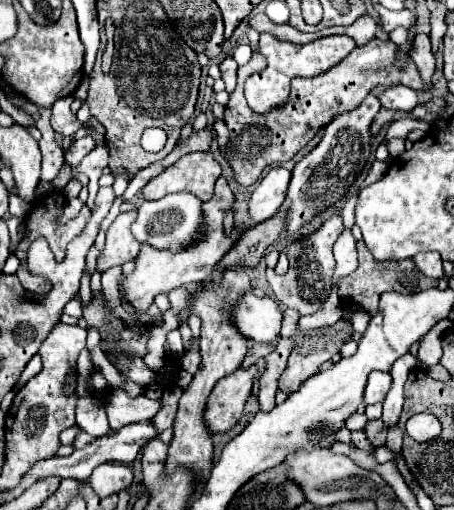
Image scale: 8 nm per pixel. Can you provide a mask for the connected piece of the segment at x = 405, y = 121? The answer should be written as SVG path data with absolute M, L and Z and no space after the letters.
M401 116L401 118L397 118L395 122L389 124L389 128L387 128L387 140L391 140L391 138L407 138L407 134L411 130L423 130L423 132L427 132L429 128L431 128L429 122L423 122L423 120L411 118L411 116Z

